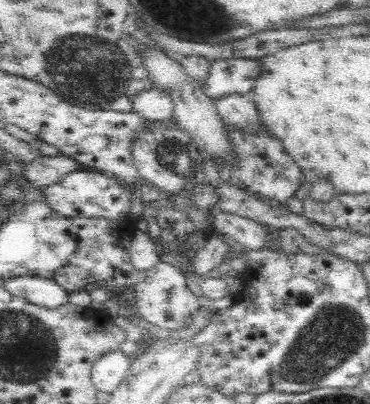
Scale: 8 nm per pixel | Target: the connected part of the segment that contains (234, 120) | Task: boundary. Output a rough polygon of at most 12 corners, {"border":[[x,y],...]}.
{"border":[[228,93],[214,100],[225,123],[260,129],[262,121],[248,93]]}

